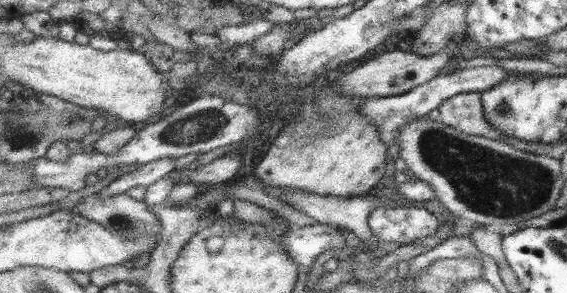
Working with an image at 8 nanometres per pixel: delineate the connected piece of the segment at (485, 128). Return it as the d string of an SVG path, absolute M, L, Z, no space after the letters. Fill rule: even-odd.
M463 93L446 100L439 108L446 125L475 136L493 136L501 132L487 120L482 93Z

